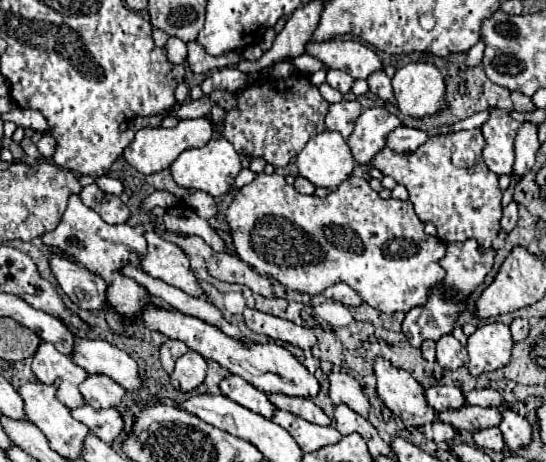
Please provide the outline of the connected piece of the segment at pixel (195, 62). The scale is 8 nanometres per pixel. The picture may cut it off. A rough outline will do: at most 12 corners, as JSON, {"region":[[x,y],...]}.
{"region":[[189,42],[187,64],[195,74],[237,66],[241,54],[211,58],[199,42]]}

